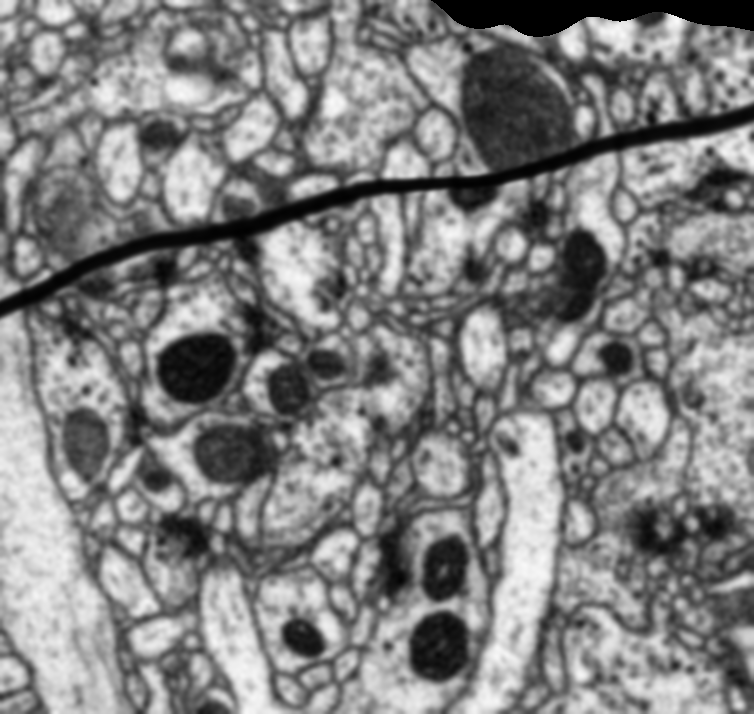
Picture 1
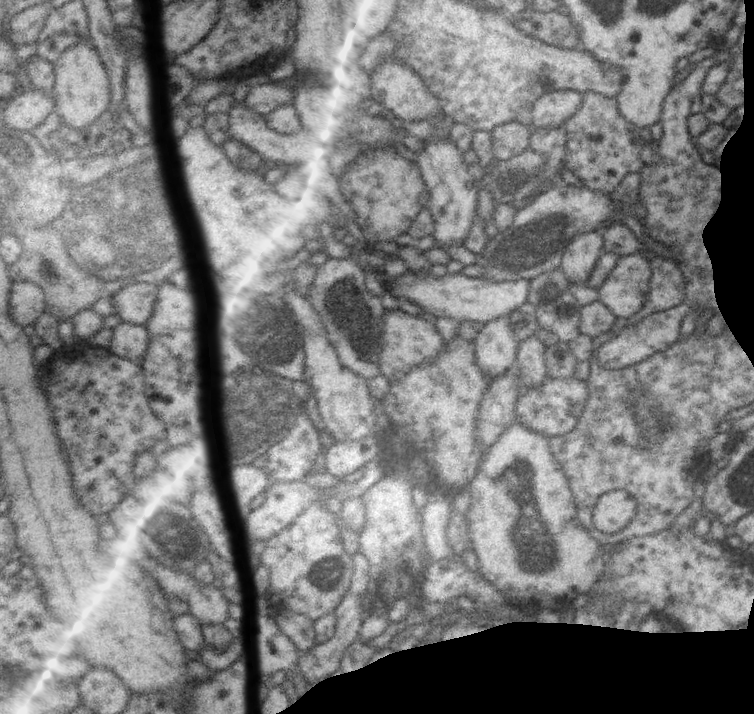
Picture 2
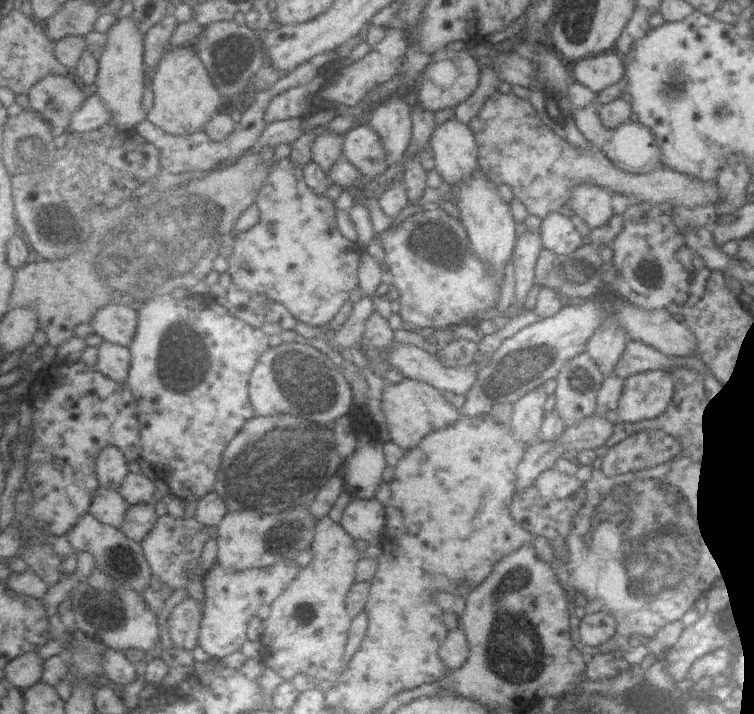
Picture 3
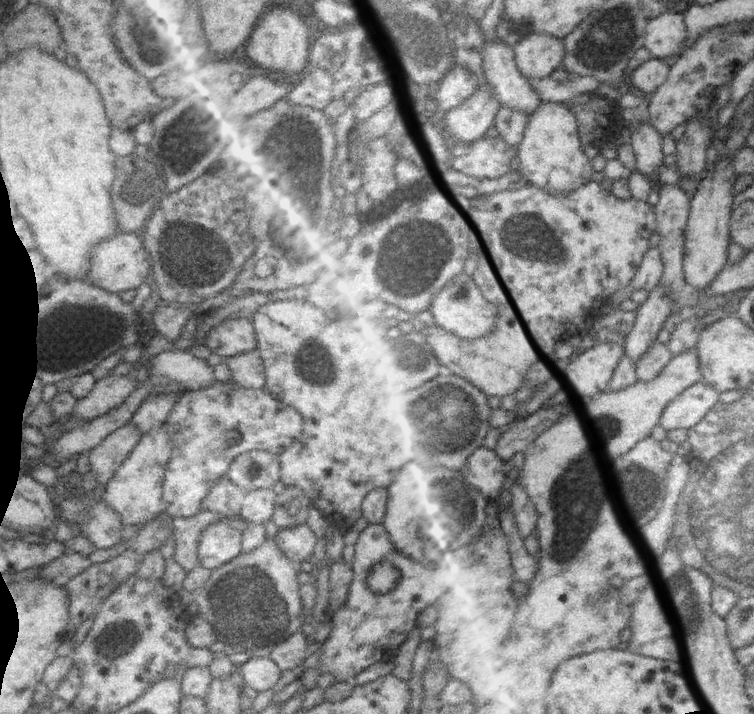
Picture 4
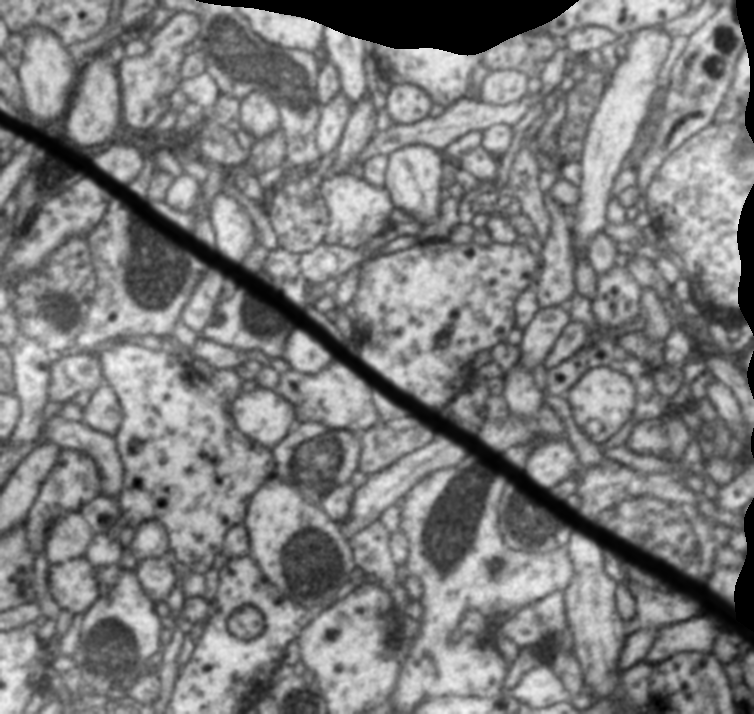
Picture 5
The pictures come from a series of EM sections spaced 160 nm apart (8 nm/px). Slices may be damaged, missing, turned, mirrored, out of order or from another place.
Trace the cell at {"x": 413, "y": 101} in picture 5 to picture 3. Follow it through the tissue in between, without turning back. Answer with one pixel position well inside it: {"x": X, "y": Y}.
{"x": 453, "y": 77}

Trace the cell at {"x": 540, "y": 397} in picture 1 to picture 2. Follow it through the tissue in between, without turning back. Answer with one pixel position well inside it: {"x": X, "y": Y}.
{"x": 466, "y": 300}

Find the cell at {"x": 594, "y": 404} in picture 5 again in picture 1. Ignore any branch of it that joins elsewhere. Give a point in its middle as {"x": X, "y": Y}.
{"x": 643, "y": 416}

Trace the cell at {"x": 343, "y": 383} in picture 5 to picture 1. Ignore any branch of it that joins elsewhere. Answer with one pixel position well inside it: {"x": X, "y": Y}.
{"x": 443, "y": 463}

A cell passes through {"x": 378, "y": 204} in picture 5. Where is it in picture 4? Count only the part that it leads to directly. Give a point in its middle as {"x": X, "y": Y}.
{"x": 489, "y": 159}

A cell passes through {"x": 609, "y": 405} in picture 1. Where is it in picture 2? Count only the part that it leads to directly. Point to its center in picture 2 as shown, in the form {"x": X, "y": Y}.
{"x": 585, "y": 251}

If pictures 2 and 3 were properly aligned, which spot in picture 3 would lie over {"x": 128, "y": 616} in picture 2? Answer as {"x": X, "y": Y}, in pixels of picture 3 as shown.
{"x": 82, "y": 652}

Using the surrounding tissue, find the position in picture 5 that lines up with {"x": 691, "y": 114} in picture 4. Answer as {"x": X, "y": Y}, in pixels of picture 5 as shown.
{"x": 551, "y": 165}

